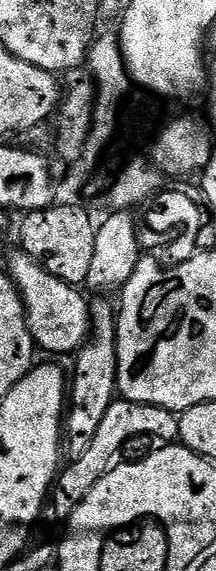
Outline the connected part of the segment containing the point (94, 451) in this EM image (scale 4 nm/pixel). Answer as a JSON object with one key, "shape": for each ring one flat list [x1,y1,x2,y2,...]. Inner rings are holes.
{"shape":[[124,399,114,400,111,407,107,407,107,415,103,415,103,423,99,423,99,431,95,431,95,439,76,459,70,460,69,466,58,472,51,490,51,509,61,519,67,519,83,503,85,496,95,487,95,483,108,473,114,464,117,452,128,443,132,437,162,437,162,442,173,443,178,440,181,432,181,423,178,414,172,409,144,405]]}

